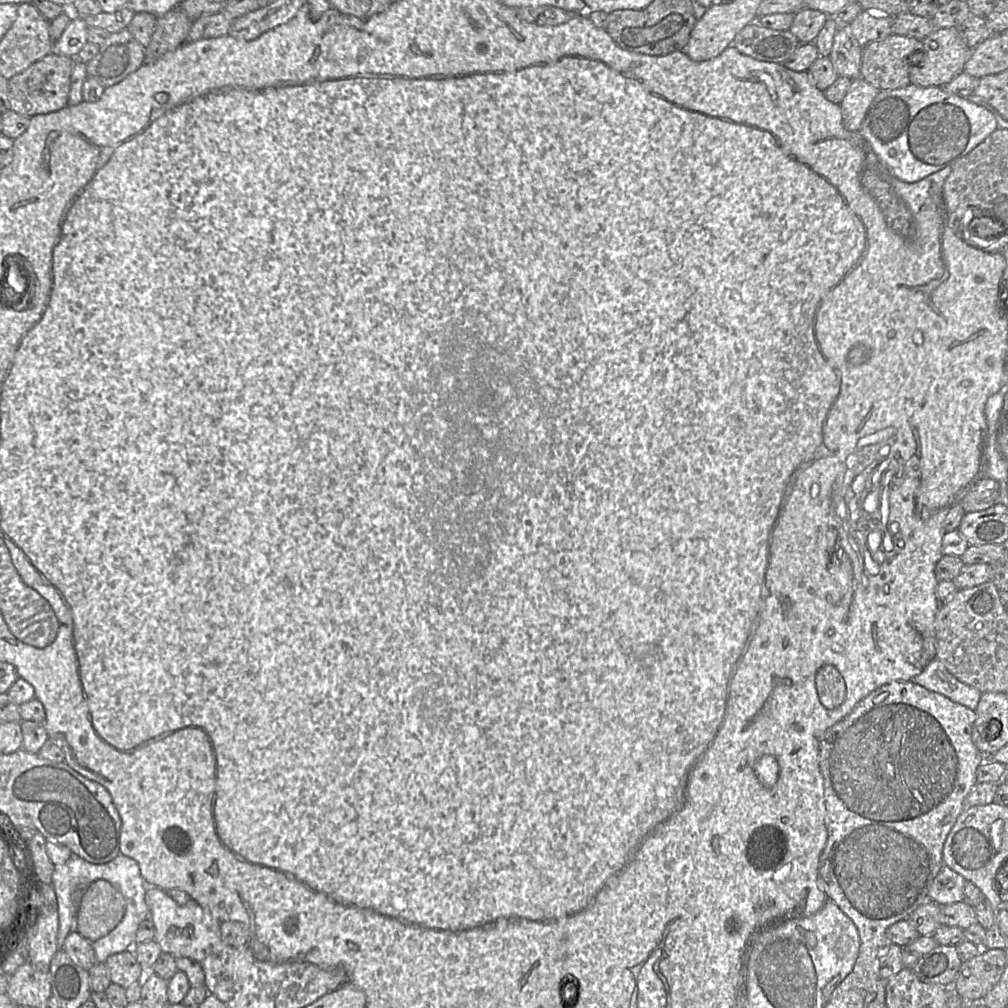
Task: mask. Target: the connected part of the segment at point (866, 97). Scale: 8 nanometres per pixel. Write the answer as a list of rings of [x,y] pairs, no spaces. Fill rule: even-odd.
[[[859,78],[841,101],[842,121],[849,131],[858,131],[879,89]]]

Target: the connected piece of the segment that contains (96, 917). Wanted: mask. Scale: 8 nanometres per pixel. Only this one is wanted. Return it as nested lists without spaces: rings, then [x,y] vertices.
[[[108,881],[91,883],[80,901],[76,931],[91,944],[114,930],[126,912],[126,900]]]

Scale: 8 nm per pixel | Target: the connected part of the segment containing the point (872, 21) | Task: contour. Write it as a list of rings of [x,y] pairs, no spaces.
[[[863,10],[850,24],[849,31],[856,42],[865,46],[892,34],[894,17],[881,10]]]

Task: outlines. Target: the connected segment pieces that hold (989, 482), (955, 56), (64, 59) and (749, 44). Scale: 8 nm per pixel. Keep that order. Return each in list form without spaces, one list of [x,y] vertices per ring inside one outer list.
[[[977,478],[967,489],[959,504],[965,513],[987,509],[999,503],[1000,484],[990,478]]]
[[[955,27],[938,28],[922,40],[923,59],[909,69],[910,83],[942,86],[964,72],[973,49],[966,45]]]
[[[49,53],[8,80],[10,110],[22,116],[57,112],[68,105],[71,75],[76,58]]]
[[[756,21],[740,30],[732,42],[741,53],[772,63],[784,63],[799,45],[799,40],[789,29],[774,30]]]

